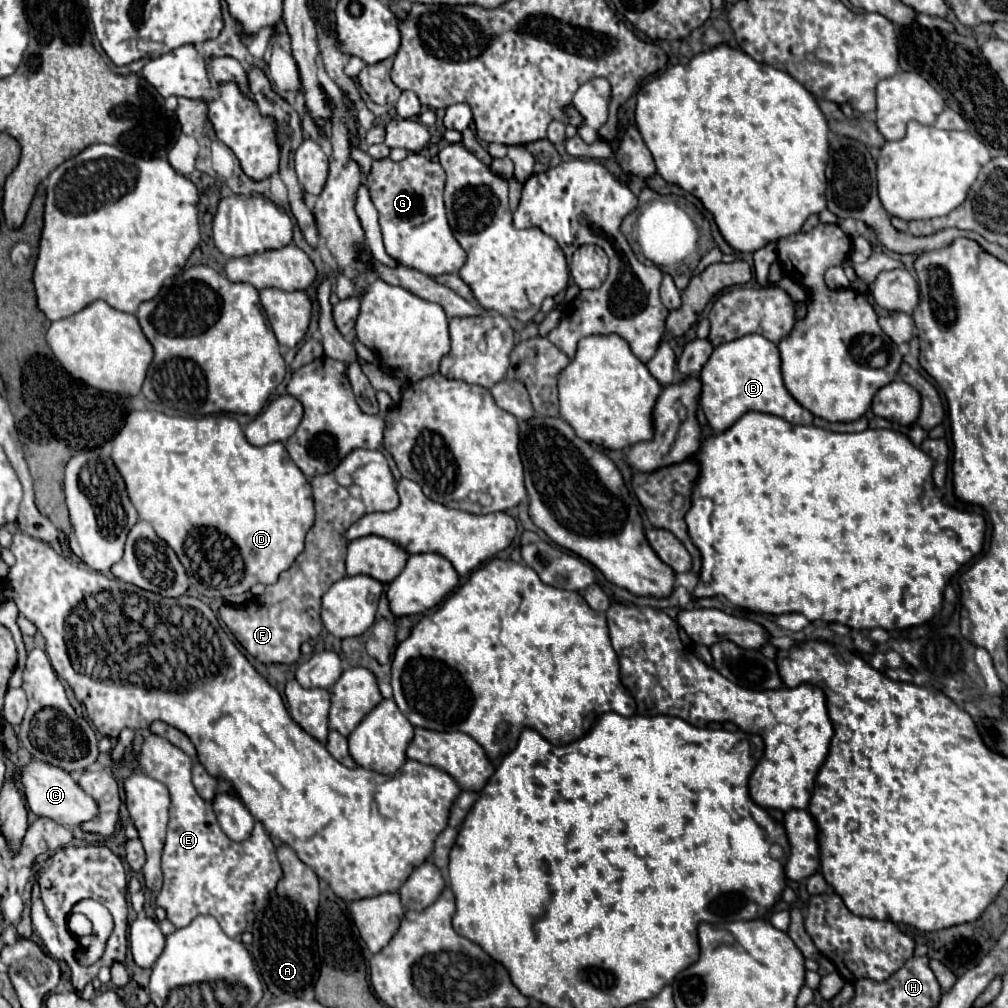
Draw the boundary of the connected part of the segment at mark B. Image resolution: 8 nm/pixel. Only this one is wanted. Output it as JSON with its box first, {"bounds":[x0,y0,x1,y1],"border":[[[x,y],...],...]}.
{"bounds":[699,334,813,432],"border":[[[749,334],[725,344],[719,344],[703,366],[701,374],[701,396],[699,404],[709,426],[715,432],[725,432],[733,426],[745,412],[757,410],[767,412],[779,418],[785,418],[791,424],[811,424],[813,416],[787,392],[781,378],[781,358],[773,342],[759,334]]]}

